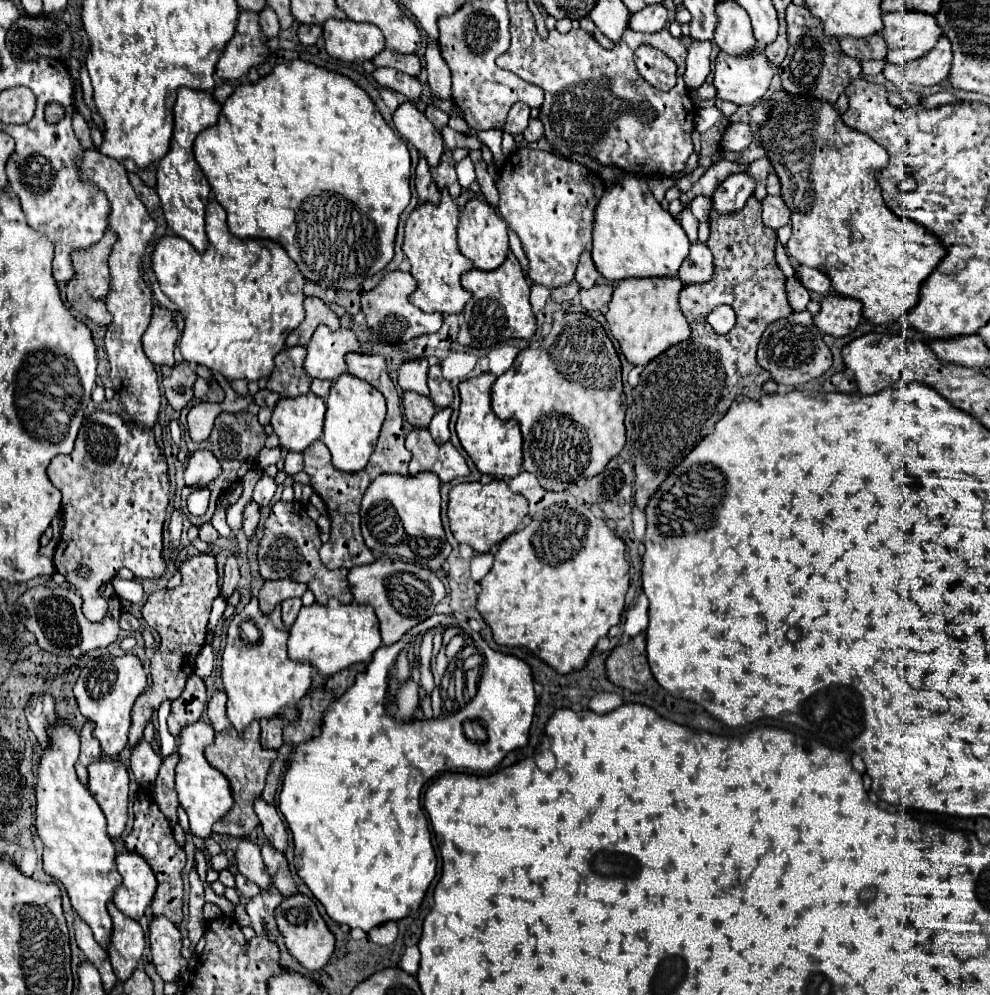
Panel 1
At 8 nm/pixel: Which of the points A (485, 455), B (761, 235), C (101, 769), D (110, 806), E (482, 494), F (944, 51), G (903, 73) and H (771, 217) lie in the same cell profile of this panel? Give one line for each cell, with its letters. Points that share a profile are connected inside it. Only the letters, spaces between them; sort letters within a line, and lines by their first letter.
A
B
C D
E
F G
H

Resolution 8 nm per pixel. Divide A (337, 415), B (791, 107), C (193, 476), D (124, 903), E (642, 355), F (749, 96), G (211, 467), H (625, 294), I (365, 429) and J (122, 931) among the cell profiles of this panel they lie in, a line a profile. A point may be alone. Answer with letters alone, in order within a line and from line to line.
A I
B
C G
D
E H
F
J

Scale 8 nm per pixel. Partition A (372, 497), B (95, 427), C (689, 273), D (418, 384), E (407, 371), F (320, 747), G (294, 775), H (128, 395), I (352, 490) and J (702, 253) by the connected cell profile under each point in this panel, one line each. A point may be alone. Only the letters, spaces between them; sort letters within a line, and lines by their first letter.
A
B
C J
D E
F G
H
I

